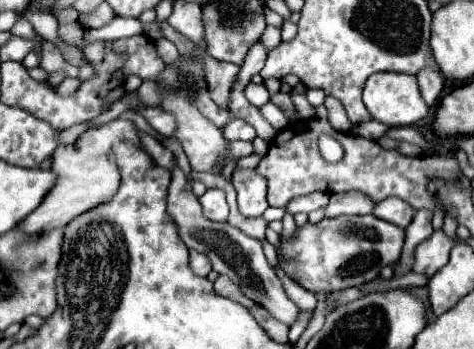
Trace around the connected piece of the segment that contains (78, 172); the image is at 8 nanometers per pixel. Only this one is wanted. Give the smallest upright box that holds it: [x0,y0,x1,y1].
[17,119,141,235]

